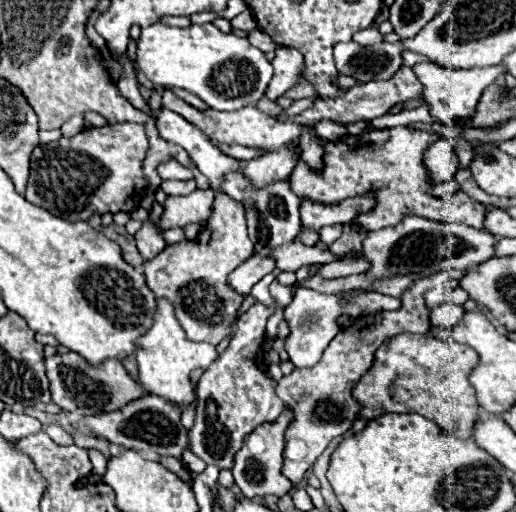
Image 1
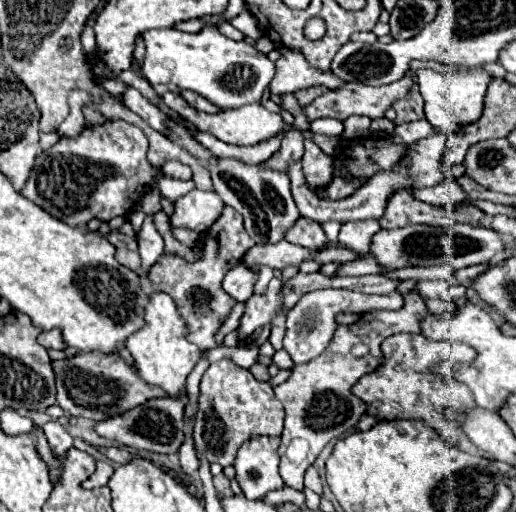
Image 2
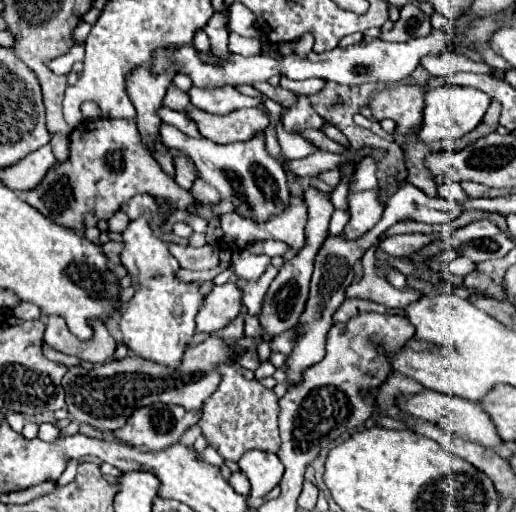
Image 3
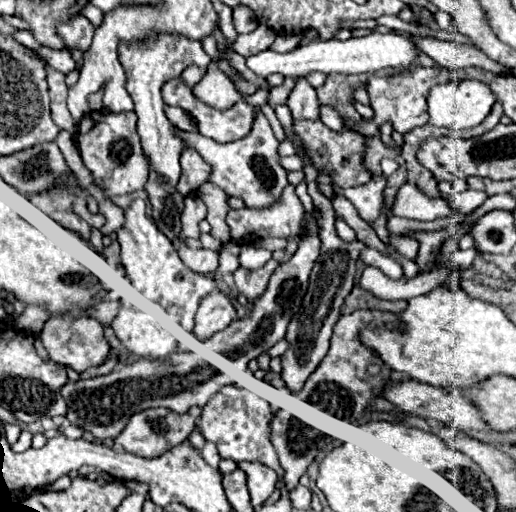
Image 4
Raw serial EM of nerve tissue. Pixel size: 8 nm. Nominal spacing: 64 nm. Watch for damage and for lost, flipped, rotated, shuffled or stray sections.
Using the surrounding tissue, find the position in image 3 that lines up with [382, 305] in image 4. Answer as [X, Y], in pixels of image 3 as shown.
[379, 309]

